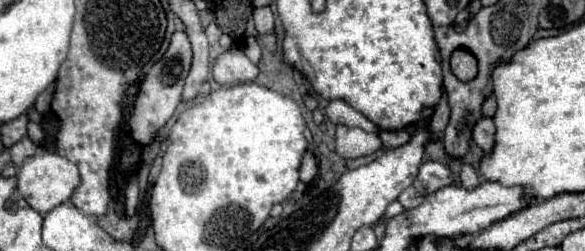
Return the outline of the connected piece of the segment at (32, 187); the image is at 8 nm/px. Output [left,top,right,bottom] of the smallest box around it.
[16,151,80,213]

